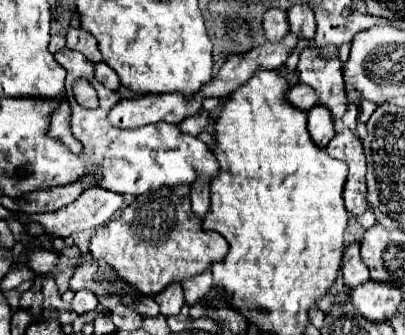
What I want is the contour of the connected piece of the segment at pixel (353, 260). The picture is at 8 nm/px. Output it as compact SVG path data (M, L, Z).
M353 243L345 249L343 253L343 265L341 265L341 271L343 271L343 279L345 279L345 285L349 289L355 289L359 285L363 285L365 281L369 281L369 269L365 267L365 263L361 261L359 257L359 245Z

